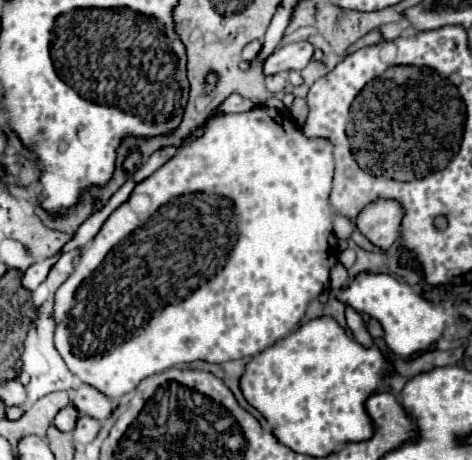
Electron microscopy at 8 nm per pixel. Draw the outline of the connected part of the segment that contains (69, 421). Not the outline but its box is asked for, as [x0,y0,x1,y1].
[55,406,77,432]

